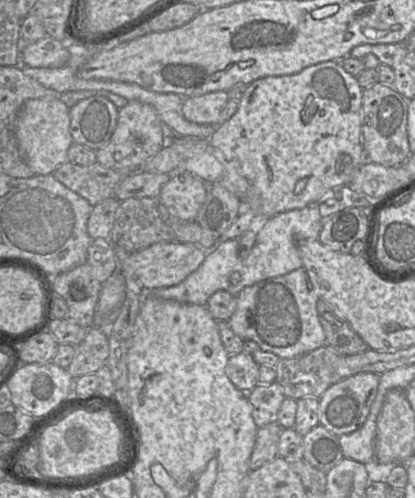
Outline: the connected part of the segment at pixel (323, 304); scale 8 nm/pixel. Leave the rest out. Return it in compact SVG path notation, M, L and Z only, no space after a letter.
M319 299L316 307L326 336L326 346L334 348L341 355L357 354L369 349L353 328L337 316L329 302Z

